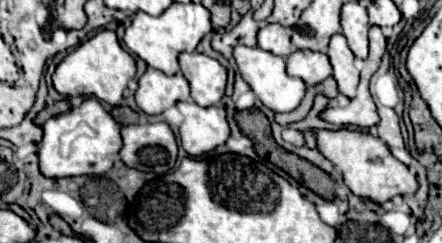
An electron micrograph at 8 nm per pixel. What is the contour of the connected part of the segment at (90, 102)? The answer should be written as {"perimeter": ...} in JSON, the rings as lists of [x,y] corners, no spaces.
{"perimeter":[[[84,99],[80,107],[72,107],[68,113],[50,117],[42,129],[44,139],[38,143],[40,173],[50,179],[72,175],[104,175],[112,169],[114,157],[122,147],[120,125],[96,99]]]}

